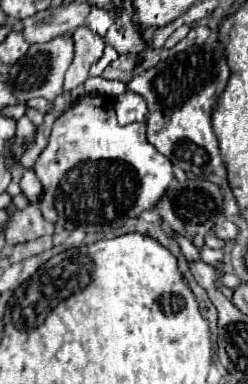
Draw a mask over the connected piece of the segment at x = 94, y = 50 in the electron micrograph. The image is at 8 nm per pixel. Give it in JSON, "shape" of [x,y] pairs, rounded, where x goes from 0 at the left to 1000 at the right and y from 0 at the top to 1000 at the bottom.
{"shape":[[[319,68],[310,78],[294,78],[294,109],[302,109],[302,156],[286,161],[254,219],[270,240],[351,208],[351,188],[367,167],[383,167],[407,151],[423,125],[415,99],[375,89],[351,68]]]}

